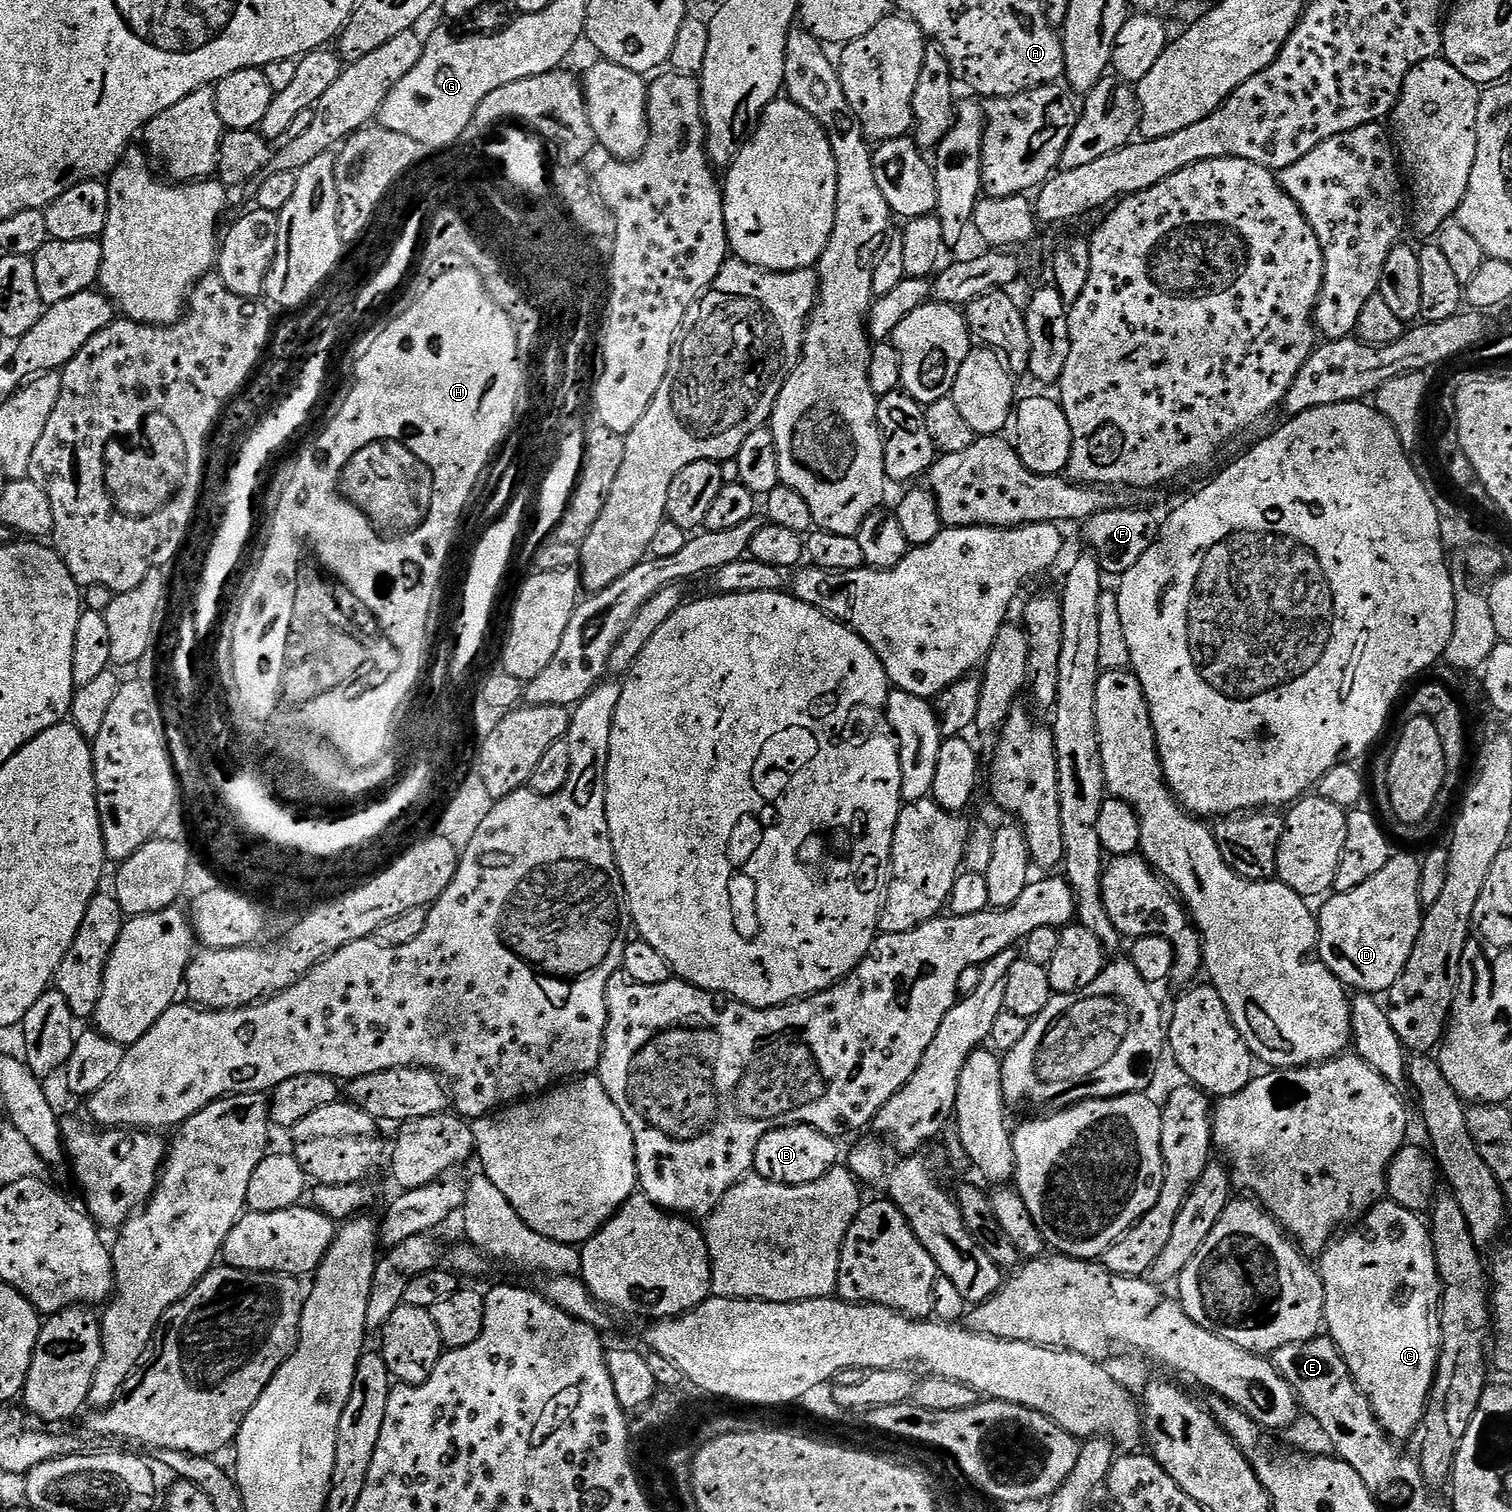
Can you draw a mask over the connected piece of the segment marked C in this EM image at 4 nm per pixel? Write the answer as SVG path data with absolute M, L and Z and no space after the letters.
M1385 1198L1371 1208L1355 1227L1345 1231L1339 1238L1333 1239L1318 1260L1318 1271L1324 1283L1323 1327L1326 1329L1327 1335L1331 1336L1332 1341L1338 1346L1359 1389L1368 1397L1379 1424L1386 1429L1389 1436L1396 1440L1403 1440L1402 1438L1408 1437L1413 1431L1414 1434L1421 1427L1429 1390L1432 1388L1432 1380L1436 1372L1437 1358L1440 1357L1440 1294L1442 1291L1440 1275L1434 1258L1432 1233L1429 1225L1425 1221L1423 1224L1420 1219L1421 1217L1417 1213L1398 1206L1390 1198Z

